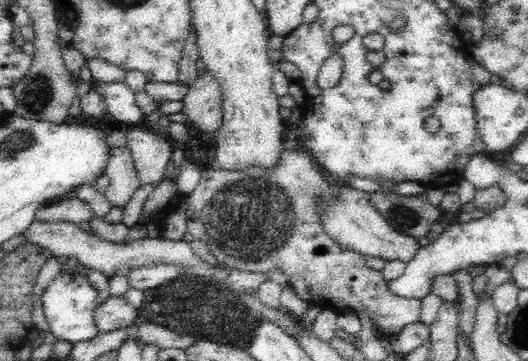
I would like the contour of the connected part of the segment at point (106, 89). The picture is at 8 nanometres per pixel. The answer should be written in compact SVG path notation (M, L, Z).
M93 80L90 92L98 92L103 98L106 112L116 121L133 126L143 120L141 110L137 108L134 93L124 82L101 83Z

